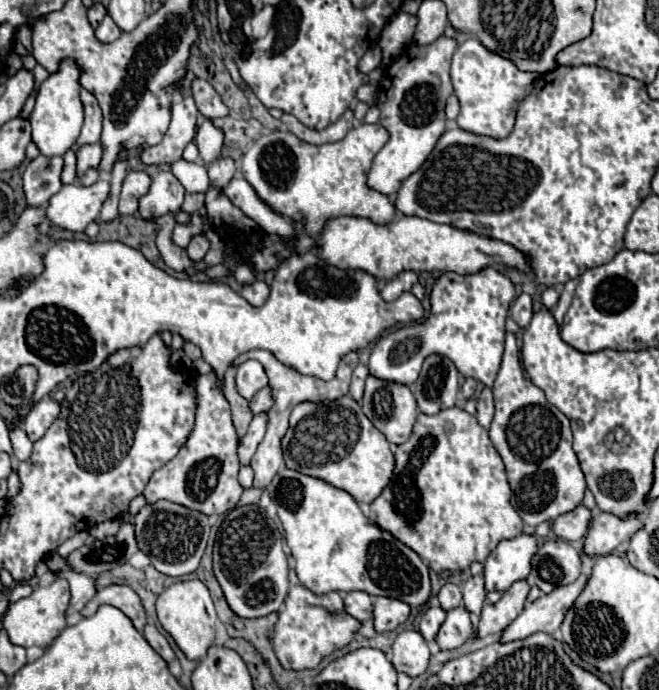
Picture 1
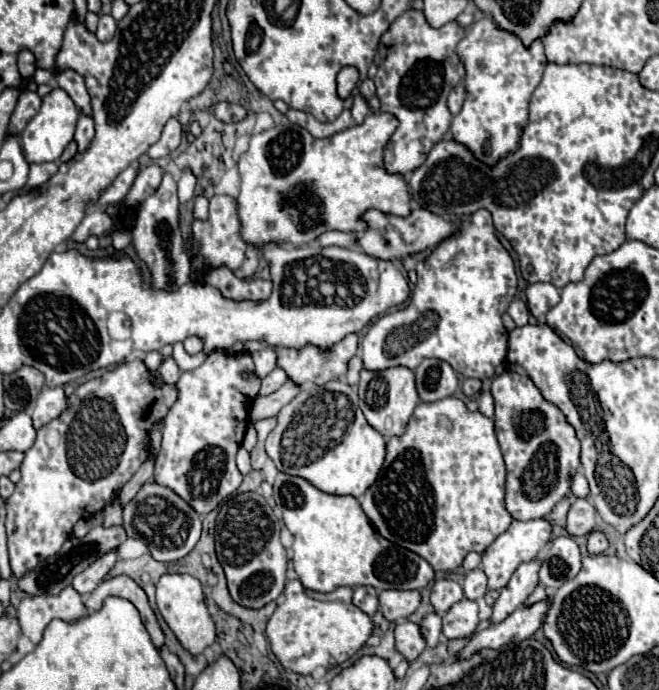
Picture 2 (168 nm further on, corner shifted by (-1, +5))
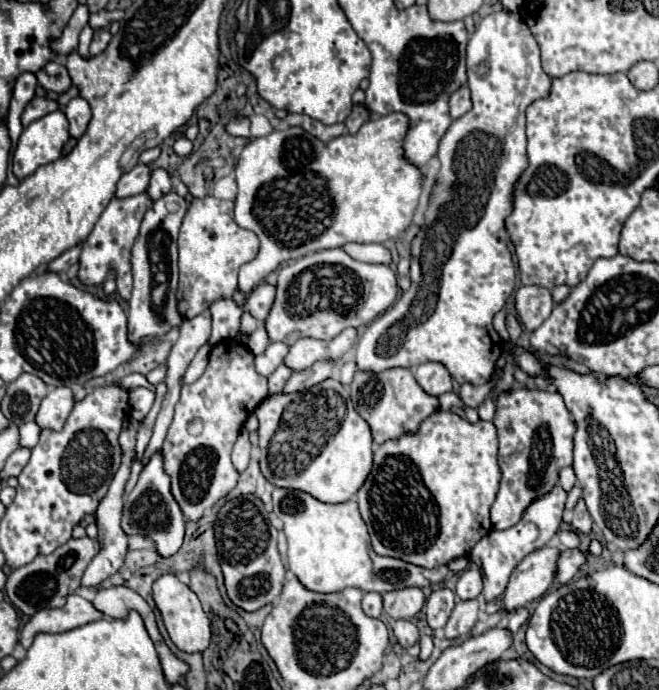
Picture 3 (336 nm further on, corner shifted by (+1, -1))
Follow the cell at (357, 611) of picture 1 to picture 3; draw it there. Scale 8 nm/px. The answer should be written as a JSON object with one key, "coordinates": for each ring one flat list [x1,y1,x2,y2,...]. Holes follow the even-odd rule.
{"coordinates":[[365,593,361,603,363,603,363,611,369,617,379,617,381,615,381,595,379,593]]}

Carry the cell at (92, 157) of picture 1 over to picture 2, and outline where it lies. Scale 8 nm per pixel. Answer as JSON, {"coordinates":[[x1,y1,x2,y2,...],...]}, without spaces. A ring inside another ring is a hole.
{"coordinates":[[81,113,79,115,79,121,77,121,77,131,75,131,75,141,79,145,79,151,87,149,87,145,91,143,95,135,95,129,93,129,93,117]]}

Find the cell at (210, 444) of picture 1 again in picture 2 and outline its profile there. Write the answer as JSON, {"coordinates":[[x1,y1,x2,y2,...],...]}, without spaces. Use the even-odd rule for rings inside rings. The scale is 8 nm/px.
{"coordinates":[[209,353,201,367,179,377,175,383,177,401,165,415,161,451,155,463,155,481,173,489,199,515,207,515,233,495,243,479,235,465,235,453,249,425,249,405,261,387,257,375,247,373,243,377,243,371,255,371,249,353]]}

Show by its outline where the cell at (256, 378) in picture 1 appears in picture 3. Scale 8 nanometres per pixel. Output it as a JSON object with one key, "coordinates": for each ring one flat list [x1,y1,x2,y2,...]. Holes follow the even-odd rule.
{"coordinates":[[271,343,261,355,255,357,255,369,259,375,269,377,285,359,289,347,285,343]]}

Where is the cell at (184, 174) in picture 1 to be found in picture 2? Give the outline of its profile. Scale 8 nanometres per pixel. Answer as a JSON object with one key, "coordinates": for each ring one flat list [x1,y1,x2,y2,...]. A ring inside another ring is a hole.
{"coordinates":[[183,171,183,177,179,179,179,201,181,203,187,203,189,199,193,199,193,189,195,189,195,175,193,173,187,173]]}

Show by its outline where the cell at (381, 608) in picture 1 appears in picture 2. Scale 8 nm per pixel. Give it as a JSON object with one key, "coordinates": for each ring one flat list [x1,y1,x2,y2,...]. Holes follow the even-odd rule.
{"coordinates":[[417,589,382,590,378,594,380,611,383,611,387,621,397,621,397,619,407,619,421,603,421,593]]}

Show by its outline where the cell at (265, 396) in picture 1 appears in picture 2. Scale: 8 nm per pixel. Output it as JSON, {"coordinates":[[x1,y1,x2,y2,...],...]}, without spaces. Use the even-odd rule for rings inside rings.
{"coordinates":[[275,367,275,369,273,369,273,371,263,379,259,395,269,395,269,393,273,393,273,391,279,389,287,379,289,379,287,373,285,373,281,367]]}

